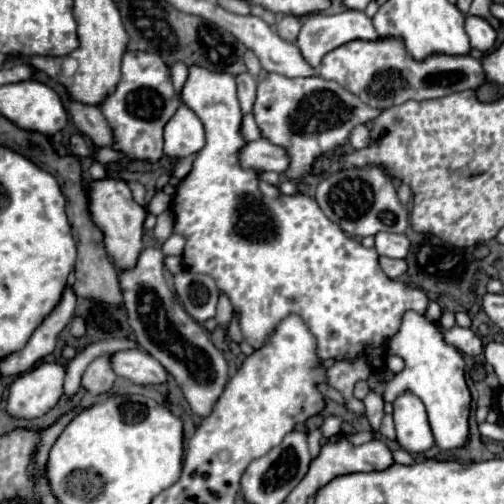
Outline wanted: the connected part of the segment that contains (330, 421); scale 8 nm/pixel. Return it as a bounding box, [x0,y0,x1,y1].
[321,416,343,438]

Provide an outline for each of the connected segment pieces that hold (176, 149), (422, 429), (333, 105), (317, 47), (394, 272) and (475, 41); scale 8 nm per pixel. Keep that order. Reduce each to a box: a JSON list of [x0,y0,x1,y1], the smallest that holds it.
[[165,104,205,158],[393,394,435,454],[253,74,379,182],[297,10,379,68],[379,258,407,278],[465,16,497,52]]

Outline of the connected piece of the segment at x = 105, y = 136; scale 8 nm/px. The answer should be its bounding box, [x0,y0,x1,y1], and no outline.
[69,100,113,146]

